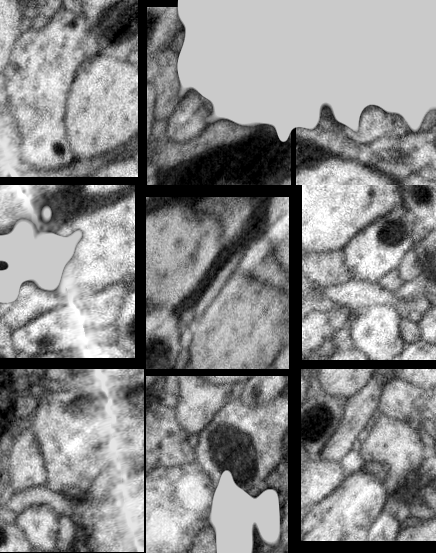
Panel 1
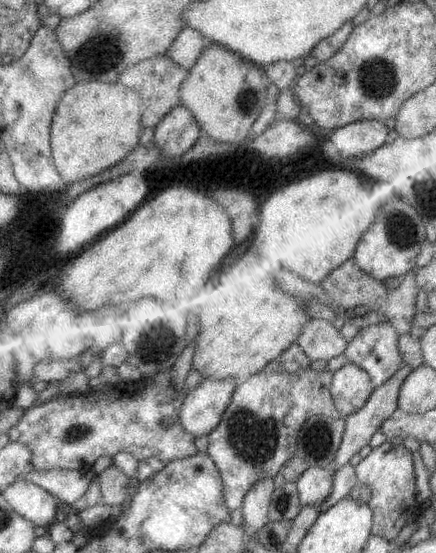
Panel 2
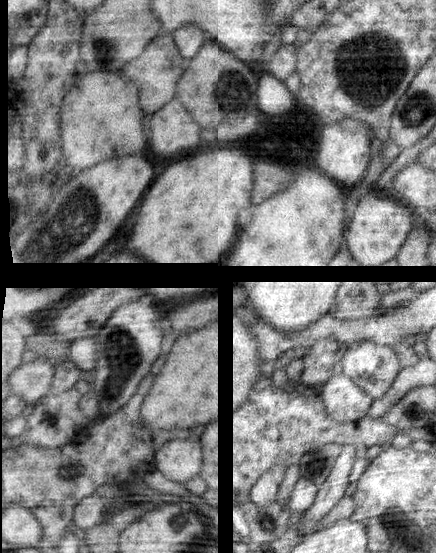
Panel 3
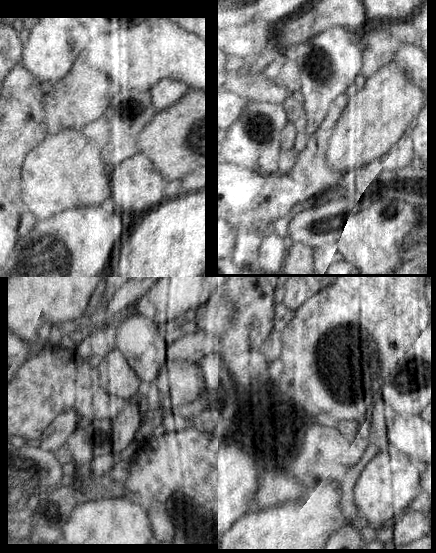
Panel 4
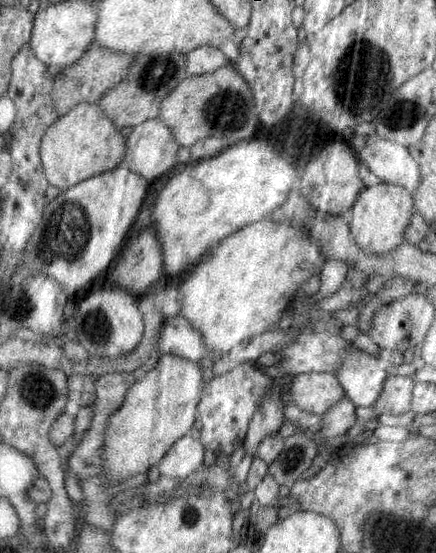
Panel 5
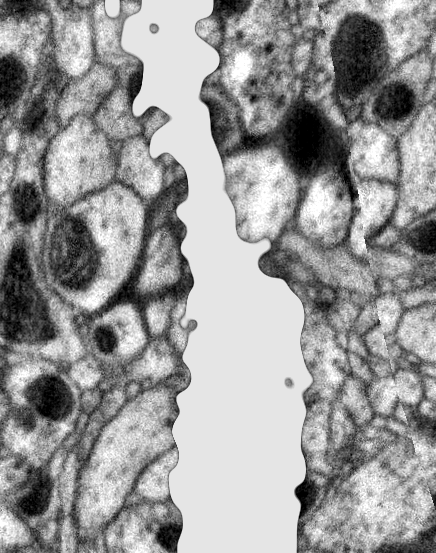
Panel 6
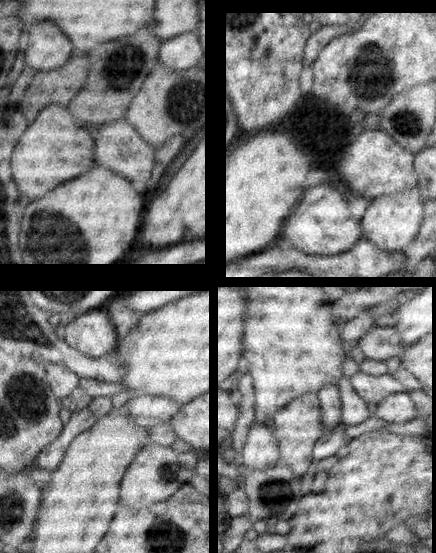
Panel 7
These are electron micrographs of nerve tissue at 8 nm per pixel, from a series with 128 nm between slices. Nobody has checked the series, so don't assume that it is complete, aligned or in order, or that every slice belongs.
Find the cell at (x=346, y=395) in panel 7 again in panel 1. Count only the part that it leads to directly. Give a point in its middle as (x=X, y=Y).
(x=376, y=331)

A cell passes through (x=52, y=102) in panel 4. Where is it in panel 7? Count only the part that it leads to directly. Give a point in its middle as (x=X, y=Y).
(x=59, y=86)

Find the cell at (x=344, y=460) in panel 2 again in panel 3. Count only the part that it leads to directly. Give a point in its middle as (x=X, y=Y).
(x=426, y=373)

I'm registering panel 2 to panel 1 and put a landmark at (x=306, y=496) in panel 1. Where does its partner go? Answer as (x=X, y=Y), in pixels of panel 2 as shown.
(x=310, y=507)

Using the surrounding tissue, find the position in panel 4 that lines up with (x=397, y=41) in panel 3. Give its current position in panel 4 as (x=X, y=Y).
(x=374, y=337)

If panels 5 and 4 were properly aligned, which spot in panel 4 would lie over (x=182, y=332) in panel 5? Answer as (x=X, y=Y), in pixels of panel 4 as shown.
(x=389, y=63)

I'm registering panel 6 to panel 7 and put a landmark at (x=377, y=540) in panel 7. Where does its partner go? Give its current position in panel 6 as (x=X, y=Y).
(x=389, y=549)

